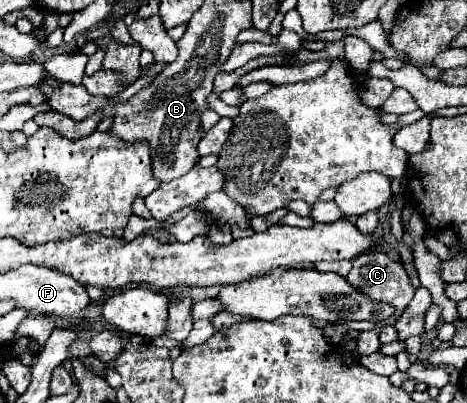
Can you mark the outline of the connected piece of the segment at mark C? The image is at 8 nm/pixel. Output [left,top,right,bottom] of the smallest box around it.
[346,252,414,312]

